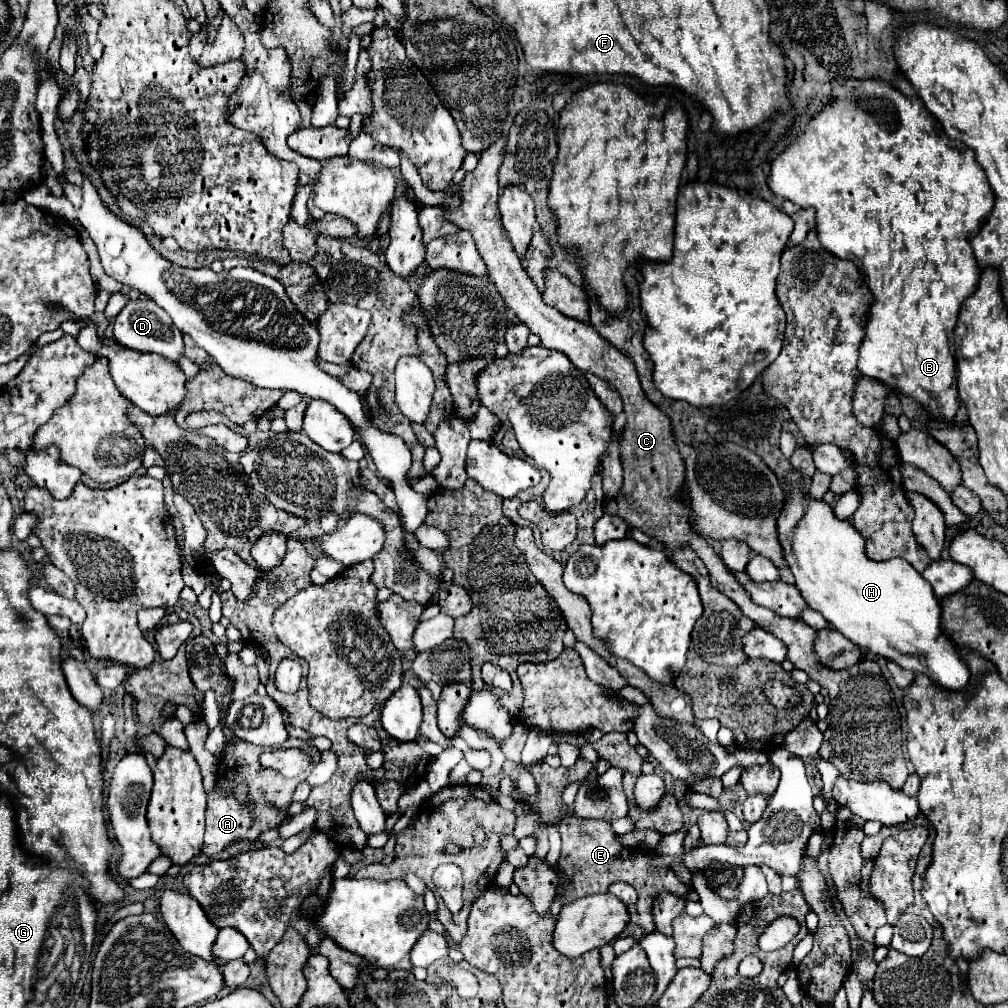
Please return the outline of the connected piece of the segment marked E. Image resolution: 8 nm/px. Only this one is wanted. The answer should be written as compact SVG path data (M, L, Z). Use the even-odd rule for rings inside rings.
M575 815L566 816L561 820L558 831L562 840L561 854L562 861L566 863L566 859L574 859L576 861L576 885L572 885L572 874L570 882L564 888L558 889L560 899L564 904L575 901L586 895L595 893L605 893L608 891L608 885L614 881L624 881L636 887L638 891L638 901L636 905L628 907L632 921L628 929L634 929L640 935L626 935L632 939L642 939L644 935L654 931L654 917L652 917L652 903L656 899L656 895L660 891L670 891L674 895L684 895L686 891L690 891L690 887L686 887L674 871L648 871L648 855L642 853L640 849L628 847L624 845L618 835L614 833L614 829L610 827L608 821L594 821L594 819L584 819ZM570 829L570 833L568 833Z

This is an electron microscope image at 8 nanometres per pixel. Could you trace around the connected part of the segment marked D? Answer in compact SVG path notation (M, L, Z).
M138 299L138 301L126 303L126 307L114 319L114 339L128 349L142 351L142 353L160 353L166 359L172 359L176 363L184 355L182 333L168 319L168 315L162 311L162 307L156 307L156 303L152 303L152 299L146 299L146 301Z

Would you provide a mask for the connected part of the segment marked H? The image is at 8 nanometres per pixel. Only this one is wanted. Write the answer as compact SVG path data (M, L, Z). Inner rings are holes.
M790 485L784 505L778 513L778 539L784 559L794 575L794 585L800 591L806 605L818 611L836 631L840 631L852 643L882 655L904 669L928 675L936 685L944 689L962 689L968 683L968 667L956 653L952 641L940 631L940 605L930 583L904 559L890 559L884 563L872 561L864 553L864 537L850 521L842 521L834 515L826 501L812 499Z

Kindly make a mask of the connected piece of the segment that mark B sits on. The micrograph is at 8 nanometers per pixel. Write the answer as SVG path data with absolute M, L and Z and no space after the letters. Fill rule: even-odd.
M864 77L858 87L846 87L846 85L834 85L830 93L830 101L822 107L822 111L810 119L806 129L798 135L796 141L792 141L772 163L770 163L770 175L768 175L768 187L772 193L780 195L782 199L788 199L792 203L798 203L800 207L816 209L816 233L820 243L834 253L836 257L850 259L858 263L858 269L868 283L868 287L874 291L874 305L870 307L870 317L866 323L866 337L860 345L860 359L858 359L858 371L870 379L878 379L884 385L892 385L894 389L910 395L918 403L922 403L932 415L942 417L950 421L958 411L958 391L956 391L956 365L954 355L950 351L950 331L956 325L956 317L960 311L962 301L974 293L980 271L978 263L972 251L972 237L982 227L986 215L994 207L994 191L986 179L986 173L976 161L976 155L970 147L956 145L950 137L944 135L944 129L940 127L940 121L924 107L922 101L914 101L912 97L902 95L898 89L888 85L884 79Z

